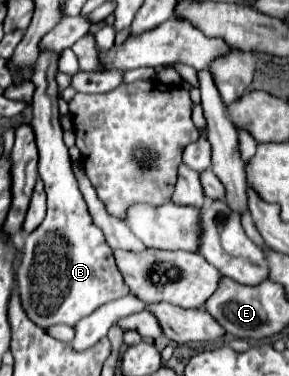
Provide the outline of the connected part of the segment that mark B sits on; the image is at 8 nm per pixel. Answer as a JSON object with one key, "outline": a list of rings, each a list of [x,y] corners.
{"outline":[[[42,53],[36,61],[36,73],[32,77],[36,93],[32,101],[34,111],[30,125],[34,125],[38,141],[38,177],[46,185],[48,213],[46,219],[26,235],[20,265],[16,267],[22,307],[26,315],[42,329],[48,329],[54,323],[74,325],[100,305],[128,295],[128,287],[116,267],[114,251],[108,247],[104,233],[92,223],[86,201],[82,199],[76,177],[72,173],[72,161],[68,147],[62,141],[62,127],[58,121],[56,73],[58,55]]]}

